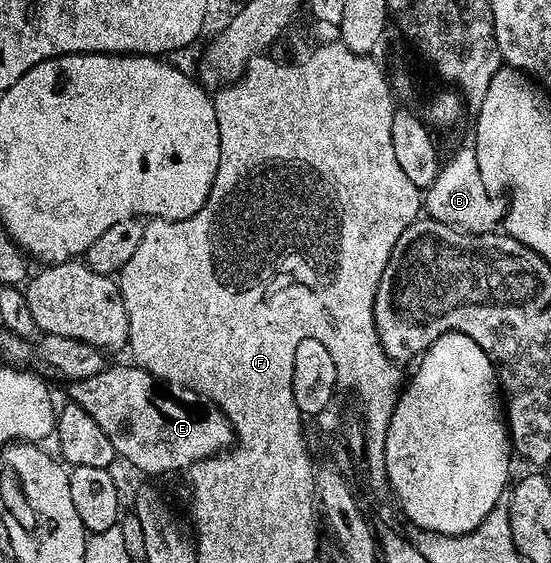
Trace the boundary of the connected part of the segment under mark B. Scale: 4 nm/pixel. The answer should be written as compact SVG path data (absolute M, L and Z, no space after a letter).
M476 149L461 150L449 163L440 167L440 174L432 187L423 194L423 210L434 222L449 226L467 234L489 236L499 226L499 214L493 211L489 189L483 184L483 172L479 172Z

